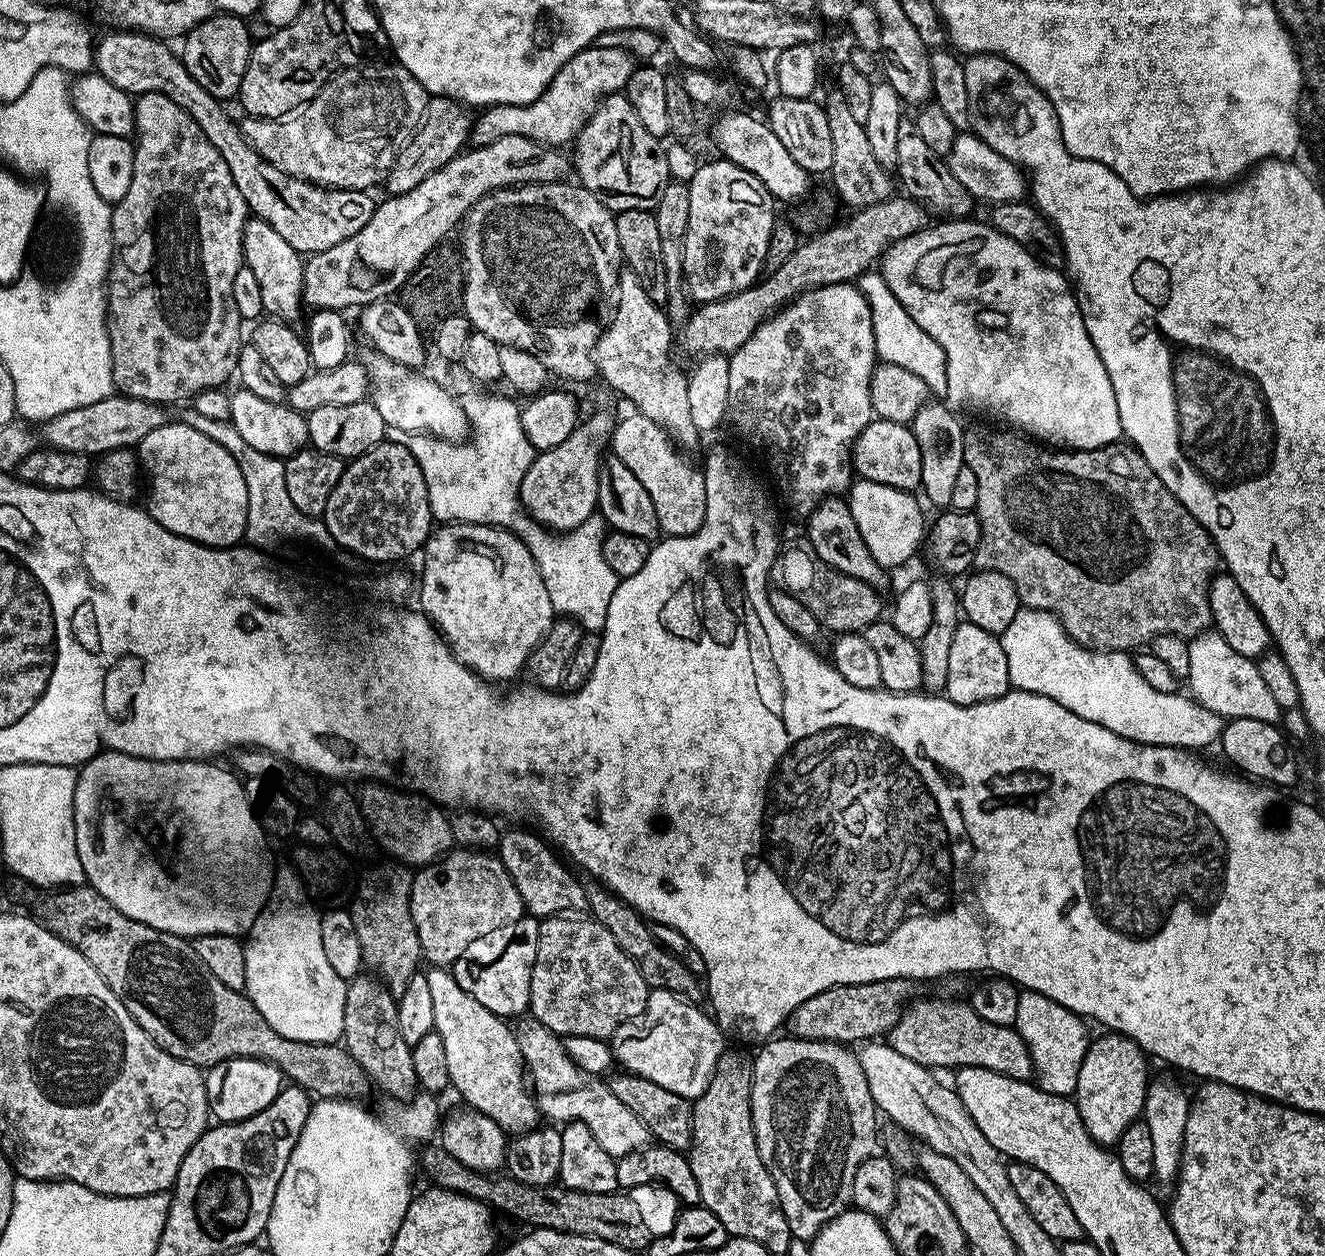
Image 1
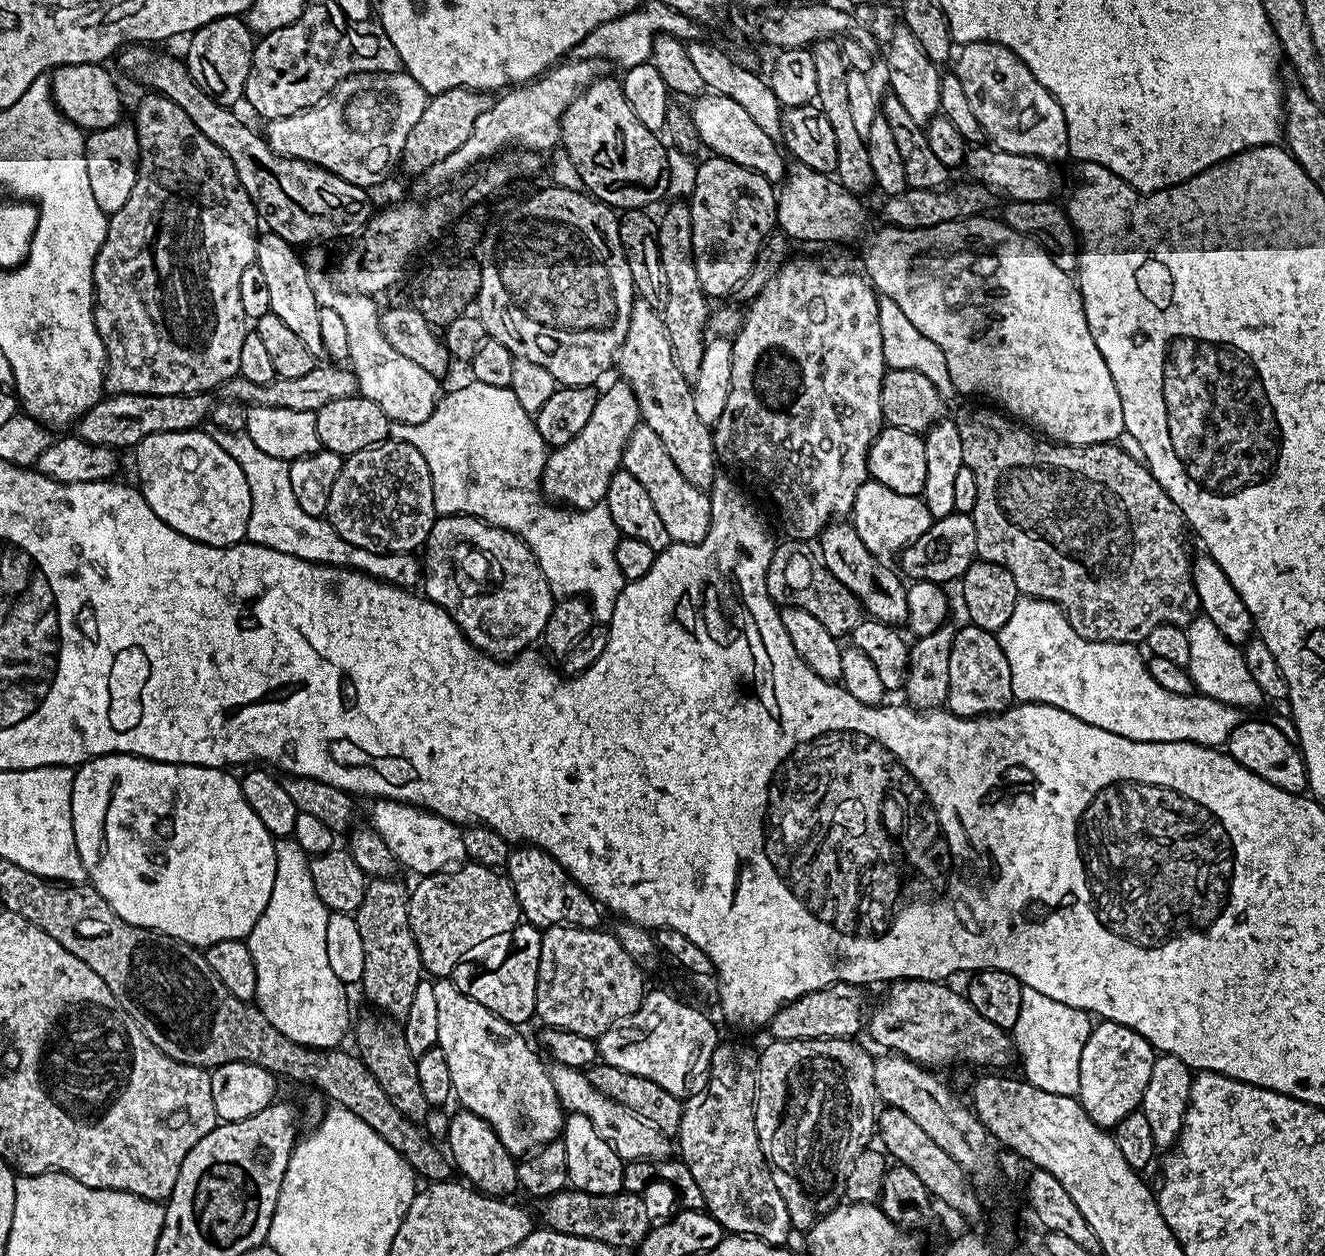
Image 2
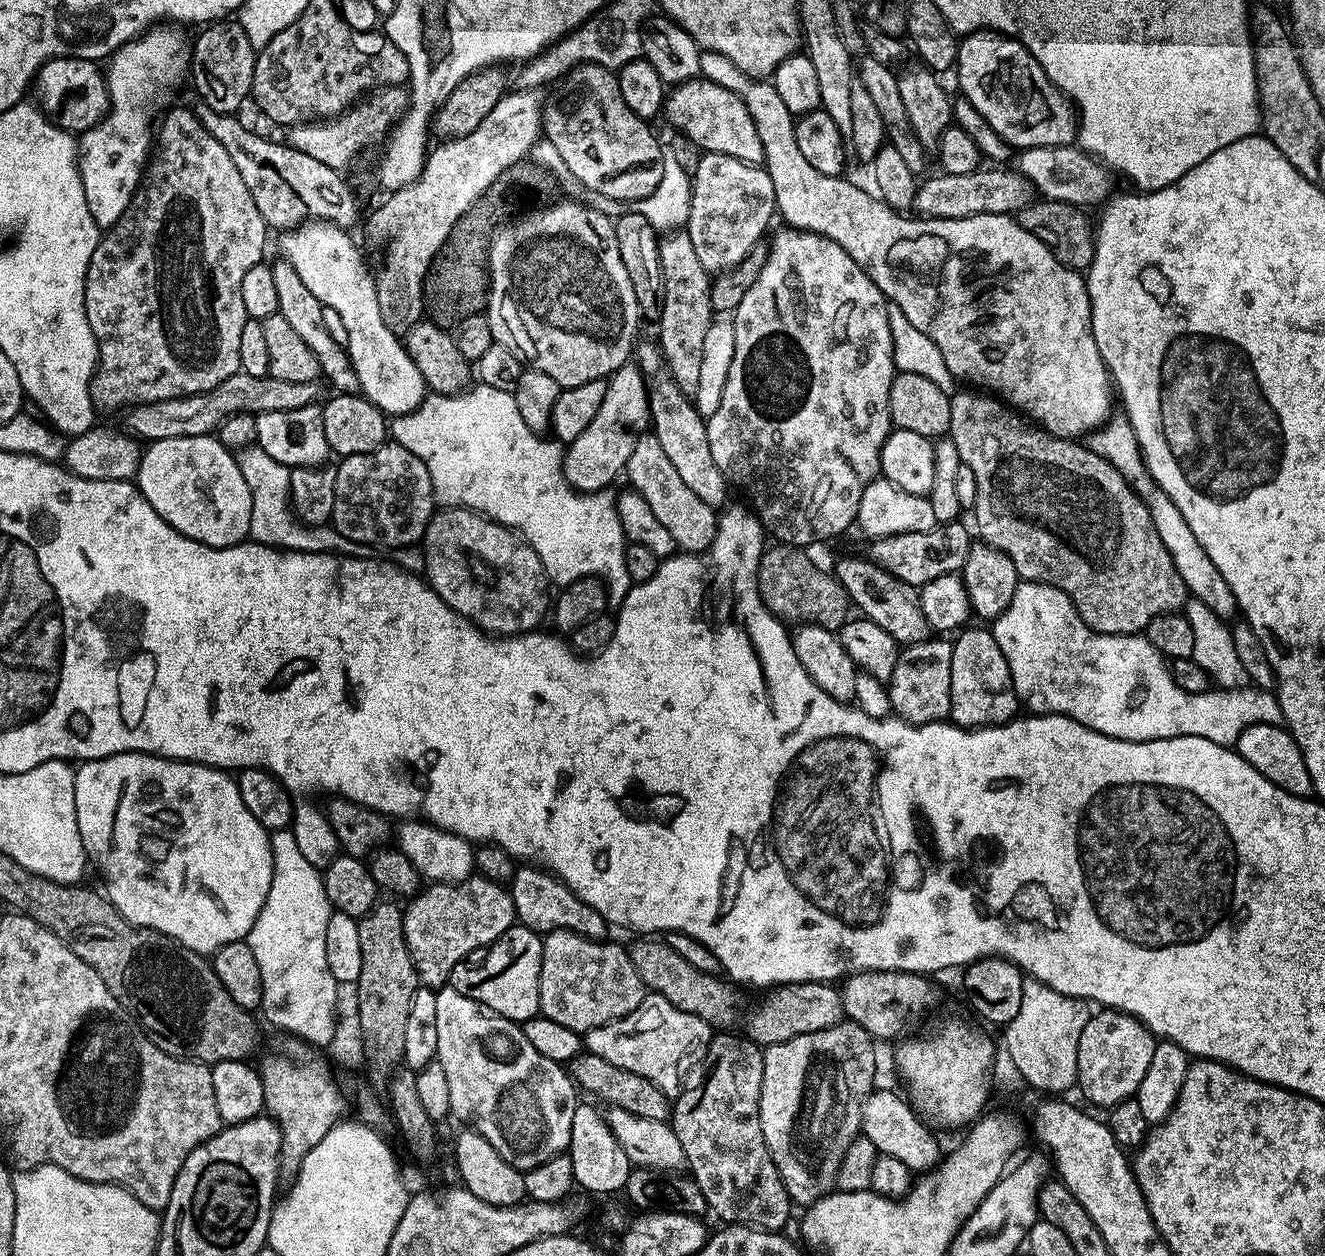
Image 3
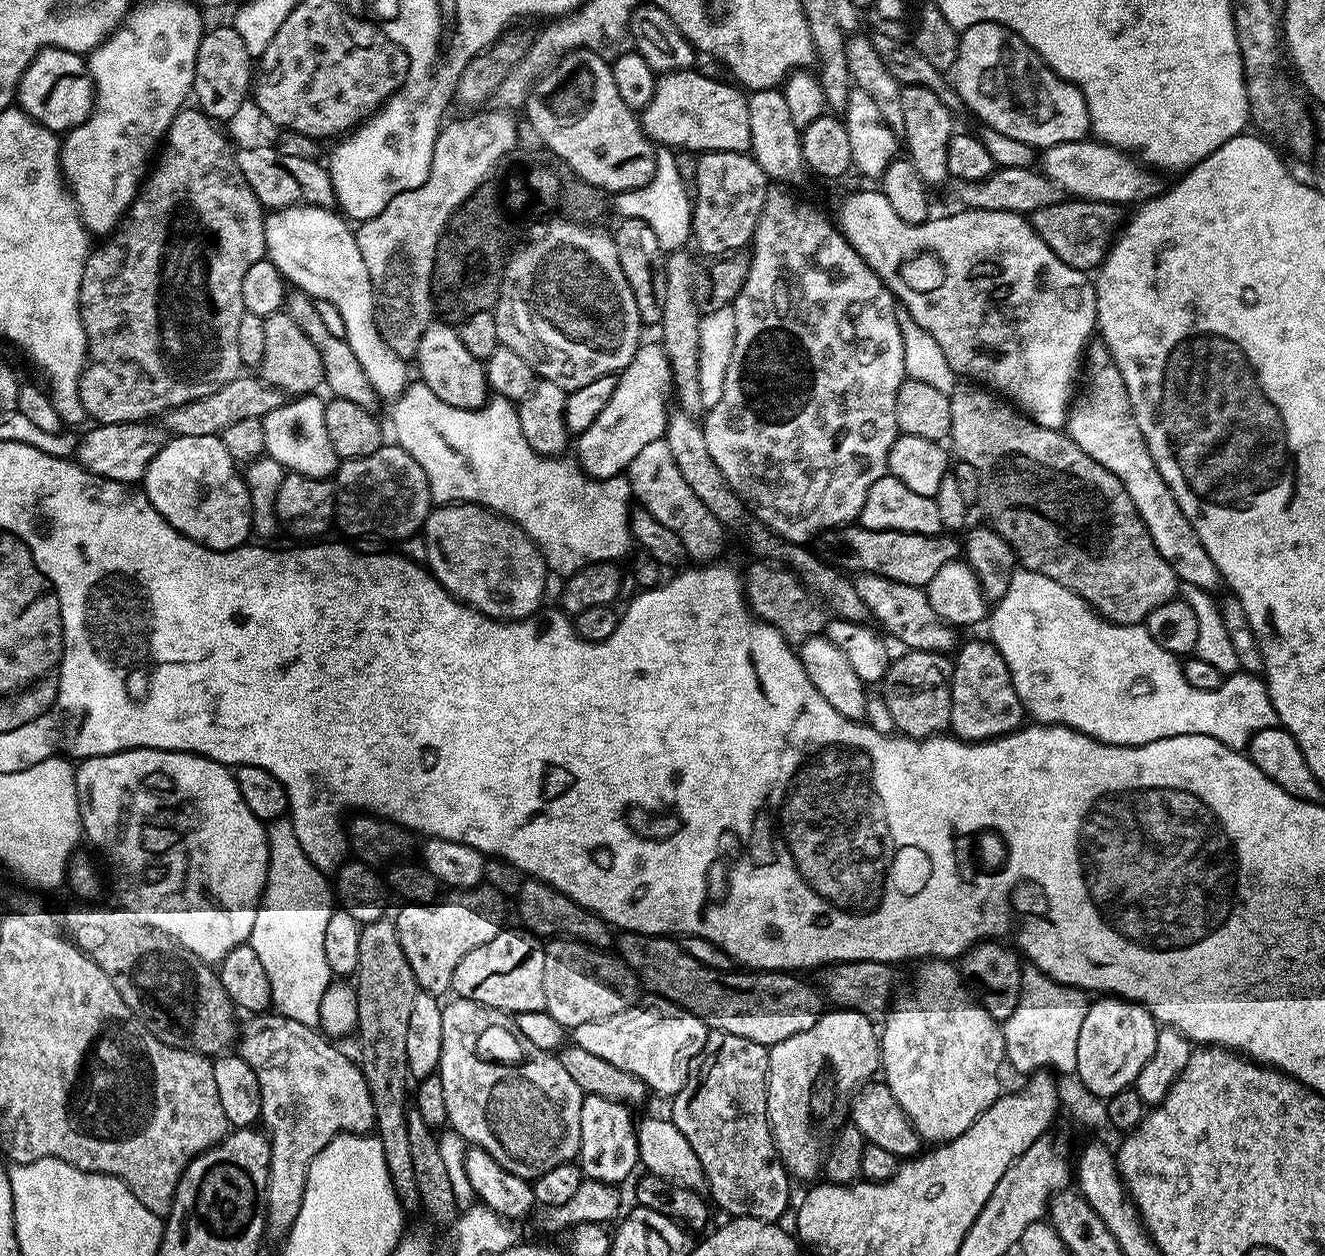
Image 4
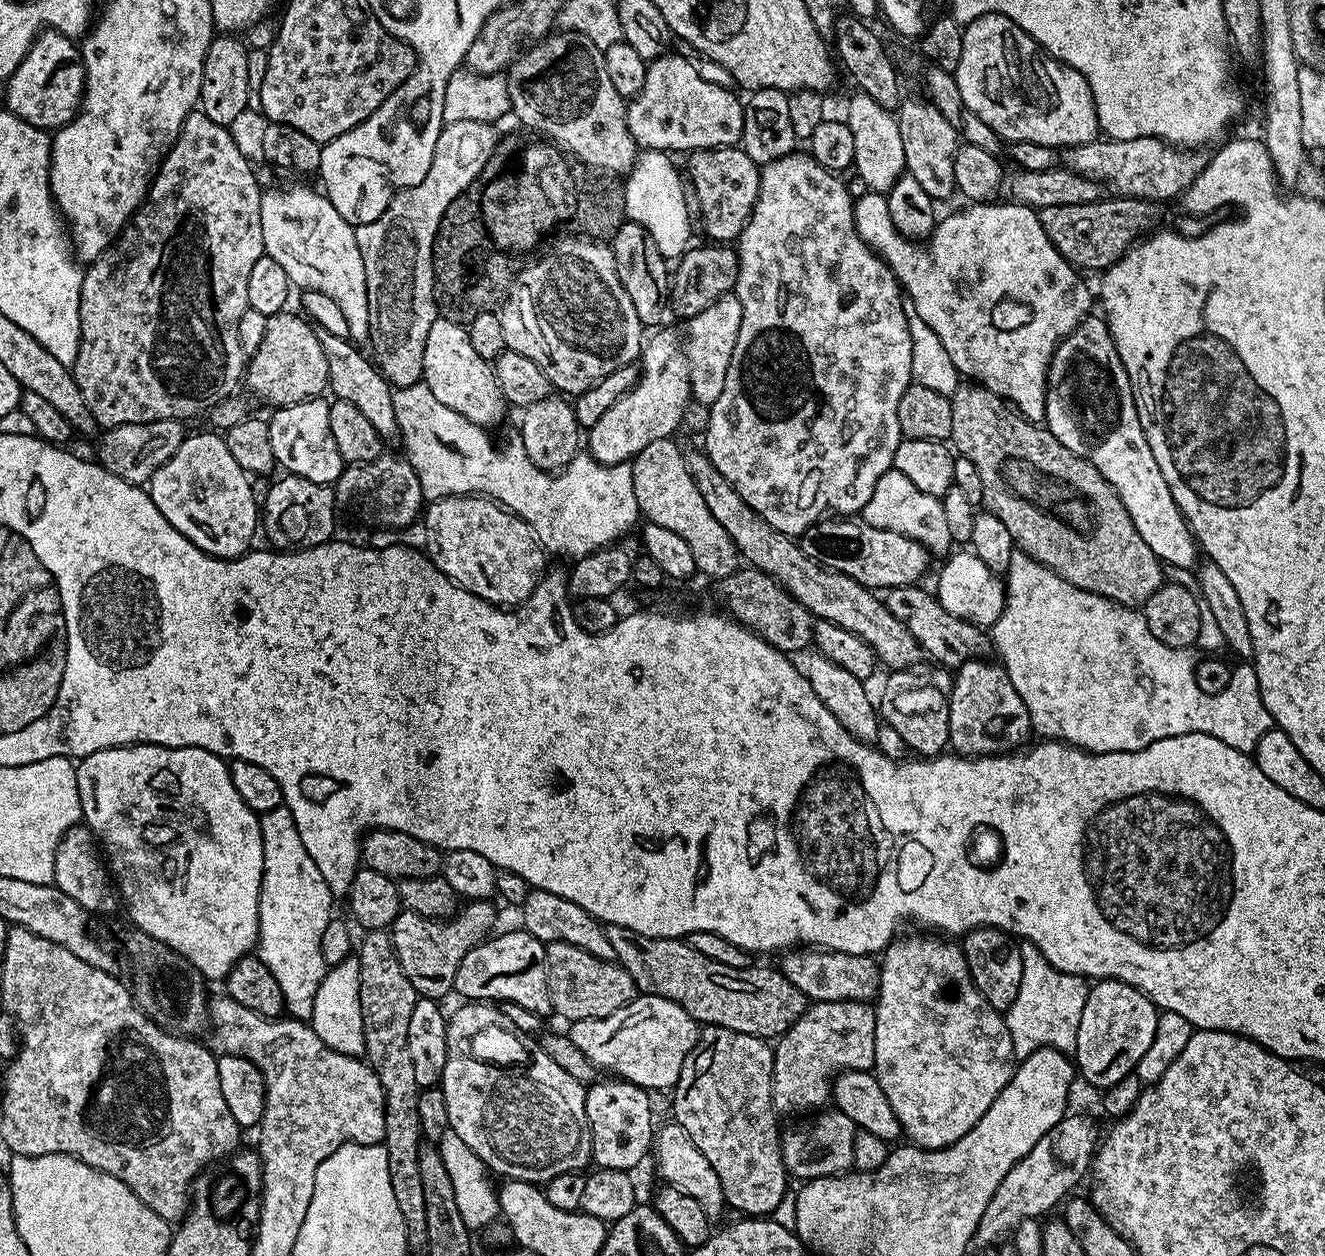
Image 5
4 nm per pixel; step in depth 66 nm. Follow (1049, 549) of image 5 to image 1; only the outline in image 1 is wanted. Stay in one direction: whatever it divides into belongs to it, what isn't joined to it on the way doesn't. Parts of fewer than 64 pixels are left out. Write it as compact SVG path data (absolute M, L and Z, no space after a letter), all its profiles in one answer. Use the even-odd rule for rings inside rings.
M969 427L964 433L964 467L974 470L974 478L978 478L978 502L974 511L980 519L980 548L976 552L975 563L979 571L998 571L1010 578L1017 588L1018 598L1023 607L1046 610L1054 614L1062 622L1070 638L1074 638L1081 646L1094 652L1136 650L1141 646L1151 645L1152 639L1158 634L1193 638L1212 624L1208 587L1212 584L1212 577L1217 575L1221 567L1220 552L1216 549L1212 536L1196 521L1194 514L1190 514L1190 510L1186 510L1186 506L1178 502L1178 498L1165 486L1162 478L1154 474L1154 470L1148 465L1146 458L1142 458L1137 448L1133 448L1128 442L1117 442L1085 452L1053 450L1015 431L1000 431L1004 432Z

